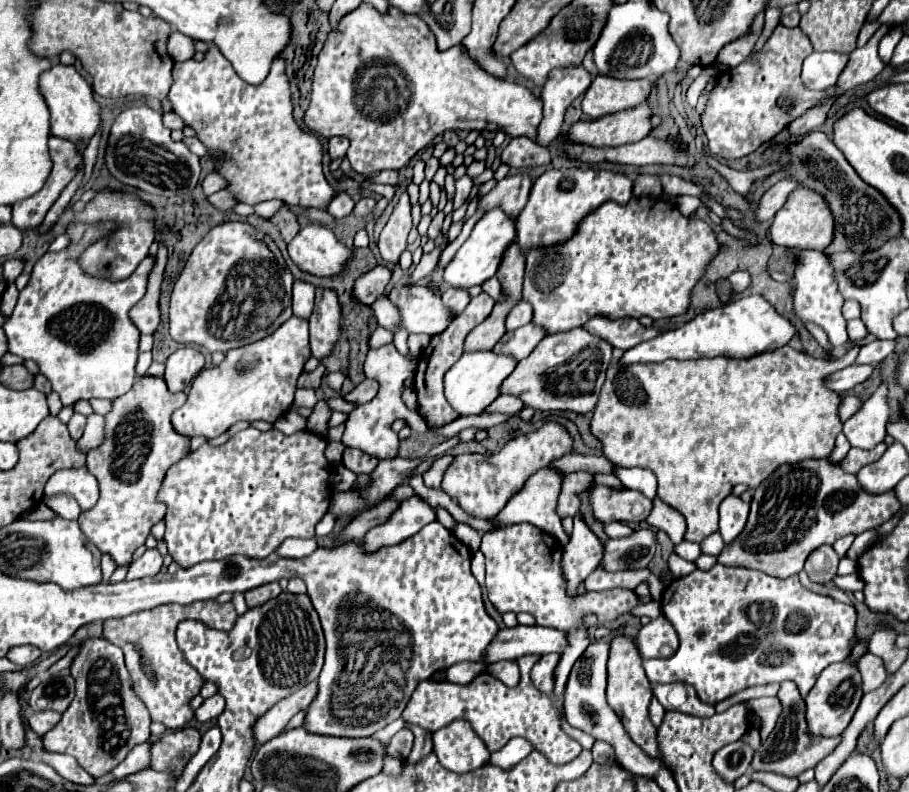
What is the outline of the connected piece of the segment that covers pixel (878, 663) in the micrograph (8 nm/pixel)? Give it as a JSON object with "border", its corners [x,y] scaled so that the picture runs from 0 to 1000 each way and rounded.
{"border":[[[957,822],[946,827],[939,840],[942,840],[942,845],[948,852],[948,872],[950,875],[957,875],[959,870],[966,870],[979,852],[975,847],[972,835],[968,830],[964,830],[961,824],[957,824]]]}

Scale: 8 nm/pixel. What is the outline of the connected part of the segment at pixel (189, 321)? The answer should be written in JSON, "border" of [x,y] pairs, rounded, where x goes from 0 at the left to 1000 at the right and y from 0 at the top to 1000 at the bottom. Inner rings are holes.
{"border":[[[249,279],[229,292],[229,297],[209,319],[187,378],[187,426],[196,433],[213,433],[231,446],[251,446],[251,441],[268,438],[301,420],[321,400],[321,345],[308,335],[301,319],[275,294],[271,279]]]}

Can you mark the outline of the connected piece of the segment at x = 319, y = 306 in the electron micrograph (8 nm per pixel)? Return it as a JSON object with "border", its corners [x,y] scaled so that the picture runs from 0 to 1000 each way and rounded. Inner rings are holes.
{"border":[[[348,365],[345,393],[341,400],[341,441],[348,453],[363,446],[374,423],[374,388],[367,365]]]}

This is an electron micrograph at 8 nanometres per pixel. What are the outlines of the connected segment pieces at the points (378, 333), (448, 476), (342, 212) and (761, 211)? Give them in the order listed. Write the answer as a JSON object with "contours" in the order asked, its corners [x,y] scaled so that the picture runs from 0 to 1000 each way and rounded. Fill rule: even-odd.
{"contours":[[[[416,410],[414,418],[411,418],[409,426],[407,426],[407,438],[420,438],[420,436],[429,433],[431,426],[433,426],[433,420],[431,420],[429,415],[422,415],[422,413]]],[[[598,532],[585,547],[568,549],[541,574],[502,574],[488,597],[488,620],[499,620],[499,633],[519,653],[543,653],[590,595],[605,590],[607,582],[631,569],[625,542],[612,532]],[[499,615],[499,617],[497,617]]],[[[372,244],[370,246],[370,251],[363,256],[363,269],[370,274],[370,277],[376,277],[376,274],[381,274],[381,271],[385,271],[387,269],[387,264],[389,264],[389,251],[383,246],[383,244]]],[[[856,229],[847,241],[843,241],[838,246],[838,251],[834,254],[832,264],[829,264],[829,274],[832,279],[845,279],[854,271],[854,266],[858,264],[858,259],[862,259],[865,249],[869,241],[873,241],[878,234],[873,229]]]]}

